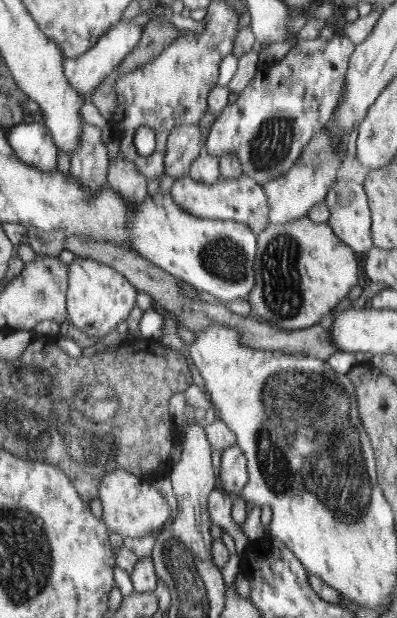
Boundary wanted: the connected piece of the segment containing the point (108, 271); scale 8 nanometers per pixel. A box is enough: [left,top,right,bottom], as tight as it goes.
[66,259,137,337]

